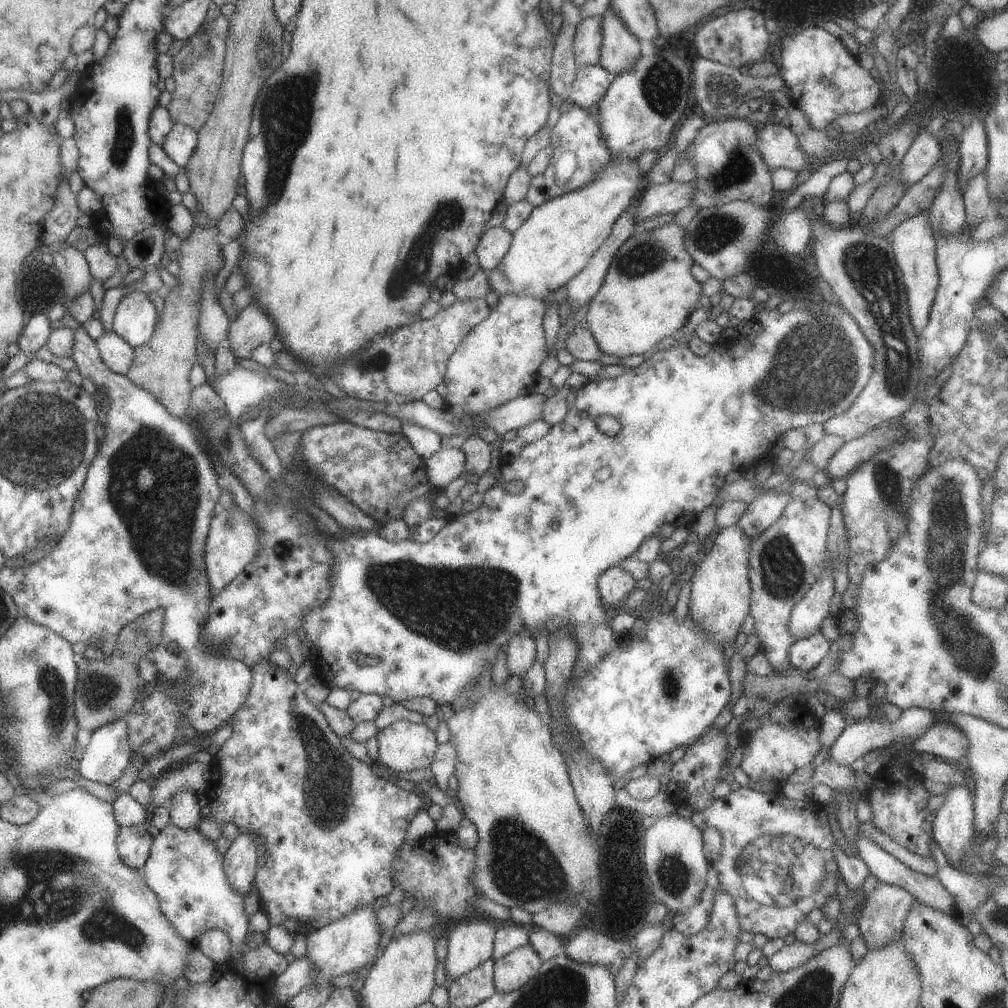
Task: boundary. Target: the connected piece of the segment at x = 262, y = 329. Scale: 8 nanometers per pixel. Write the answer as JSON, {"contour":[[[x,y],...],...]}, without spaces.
{"contour":[[[249,304],[229,323],[226,341],[235,360],[243,360],[250,358],[253,348],[269,342],[276,335],[270,318],[261,309]]]}

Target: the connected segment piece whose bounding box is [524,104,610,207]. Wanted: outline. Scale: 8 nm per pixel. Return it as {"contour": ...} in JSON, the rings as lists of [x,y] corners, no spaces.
{"contour":[[[572,104],[567,112],[559,115],[548,135],[552,150],[550,162],[543,172],[530,178],[524,196],[534,207],[590,183],[610,158],[599,132],[597,116],[589,116],[577,105]]]}

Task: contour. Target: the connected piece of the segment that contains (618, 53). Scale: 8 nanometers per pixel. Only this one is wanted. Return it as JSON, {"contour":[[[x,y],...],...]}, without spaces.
{"contour":[[[608,5],[600,16],[602,43],[597,65],[607,69],[615,78],[618,74],[633,68],[637,57],[640,56],[639,43],[609,8]]]}

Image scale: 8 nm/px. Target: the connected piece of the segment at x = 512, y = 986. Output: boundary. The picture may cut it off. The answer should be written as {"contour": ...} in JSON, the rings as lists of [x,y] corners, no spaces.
{"contour":[[[528,942],[514,948],[510,953],[494,960],[494,989],[500,993],[517,990],[536,975],[541,963],[542,960]]]}

